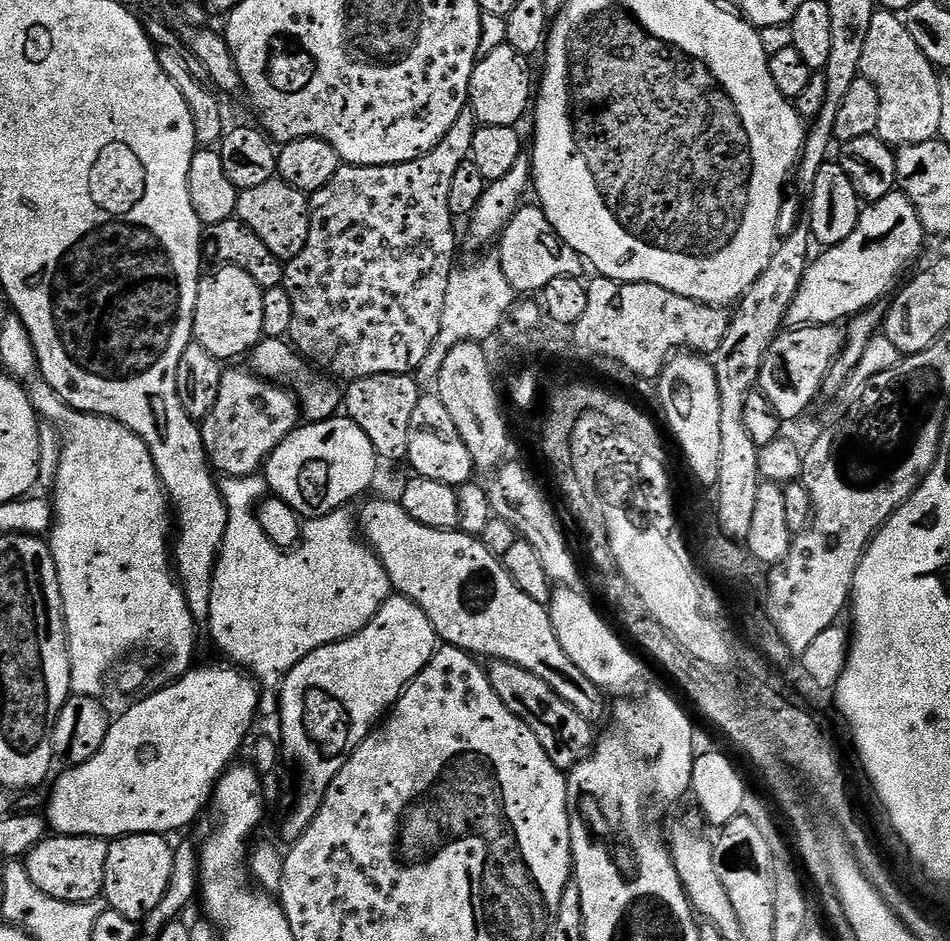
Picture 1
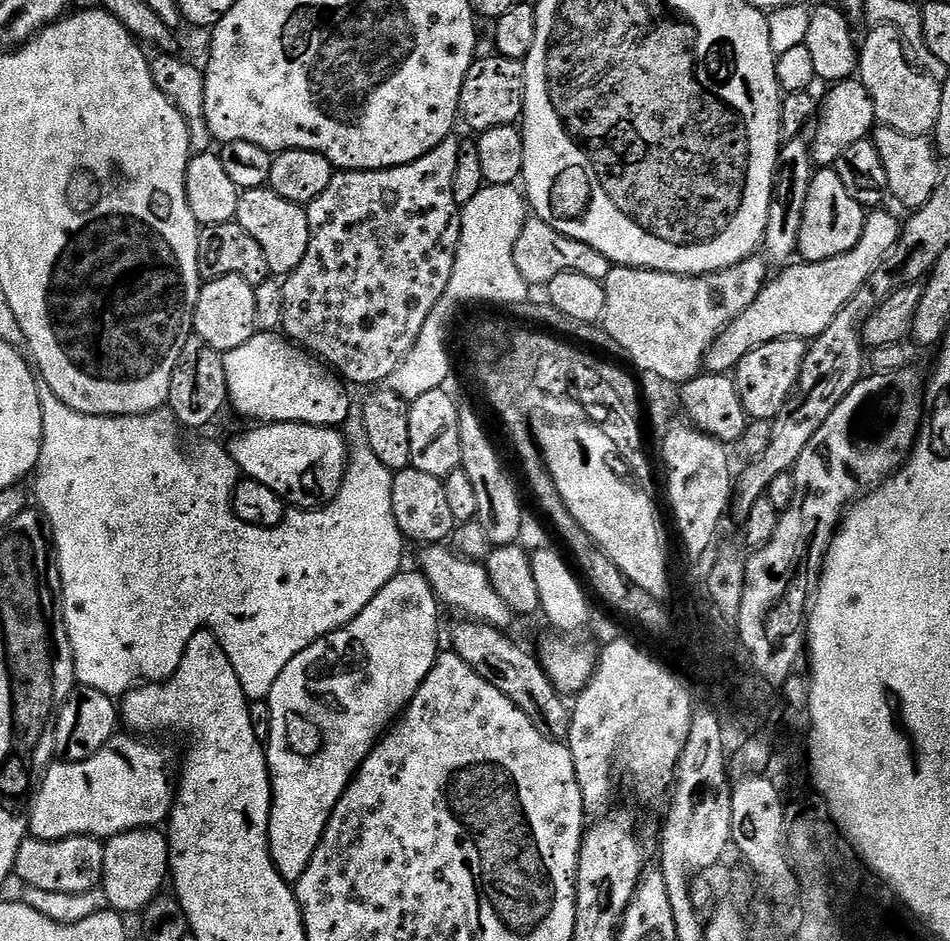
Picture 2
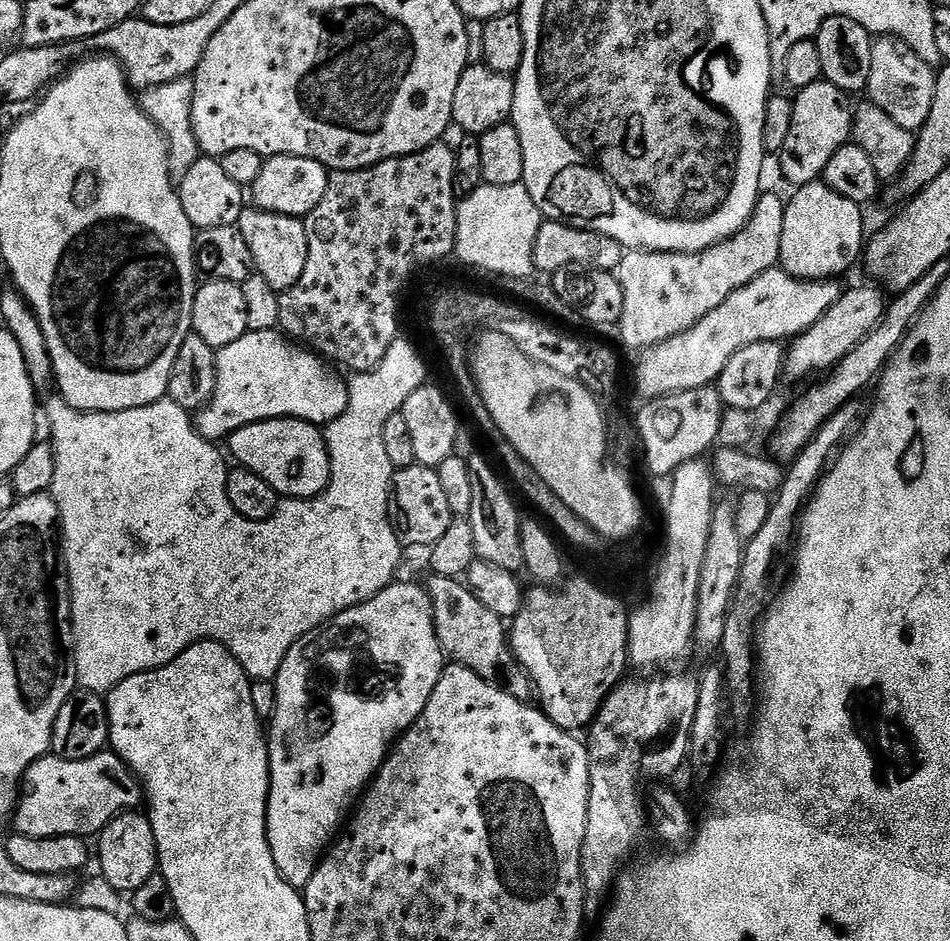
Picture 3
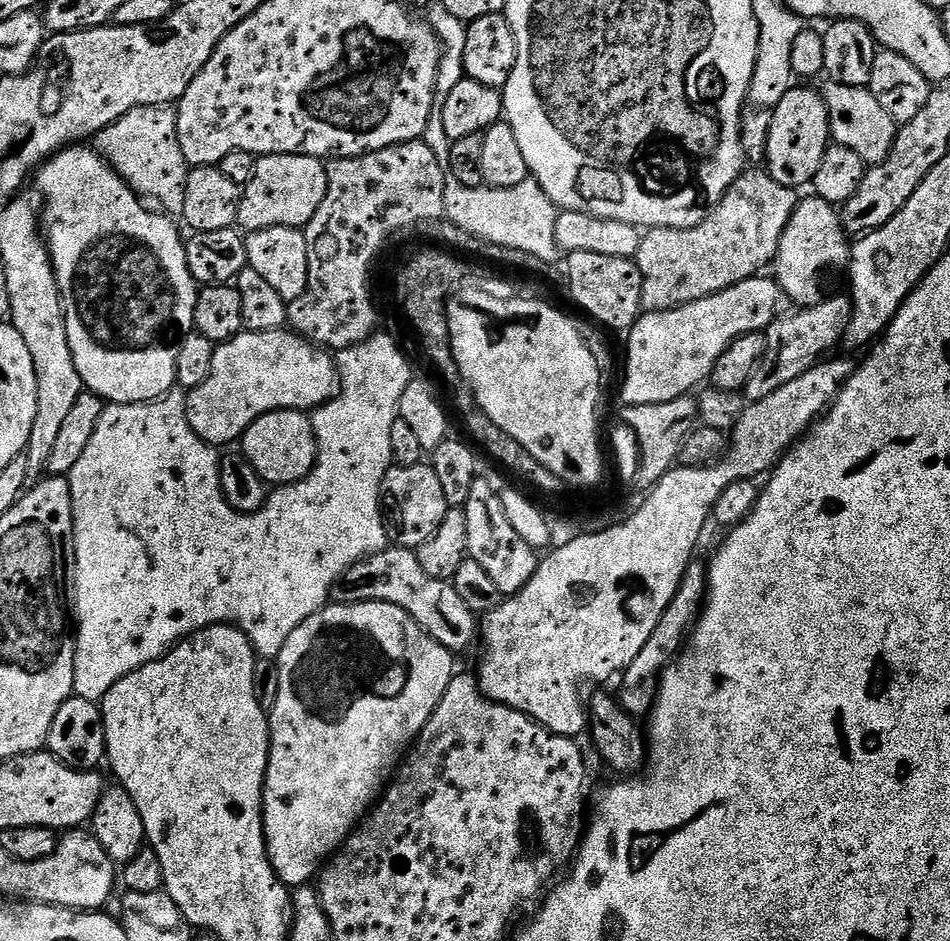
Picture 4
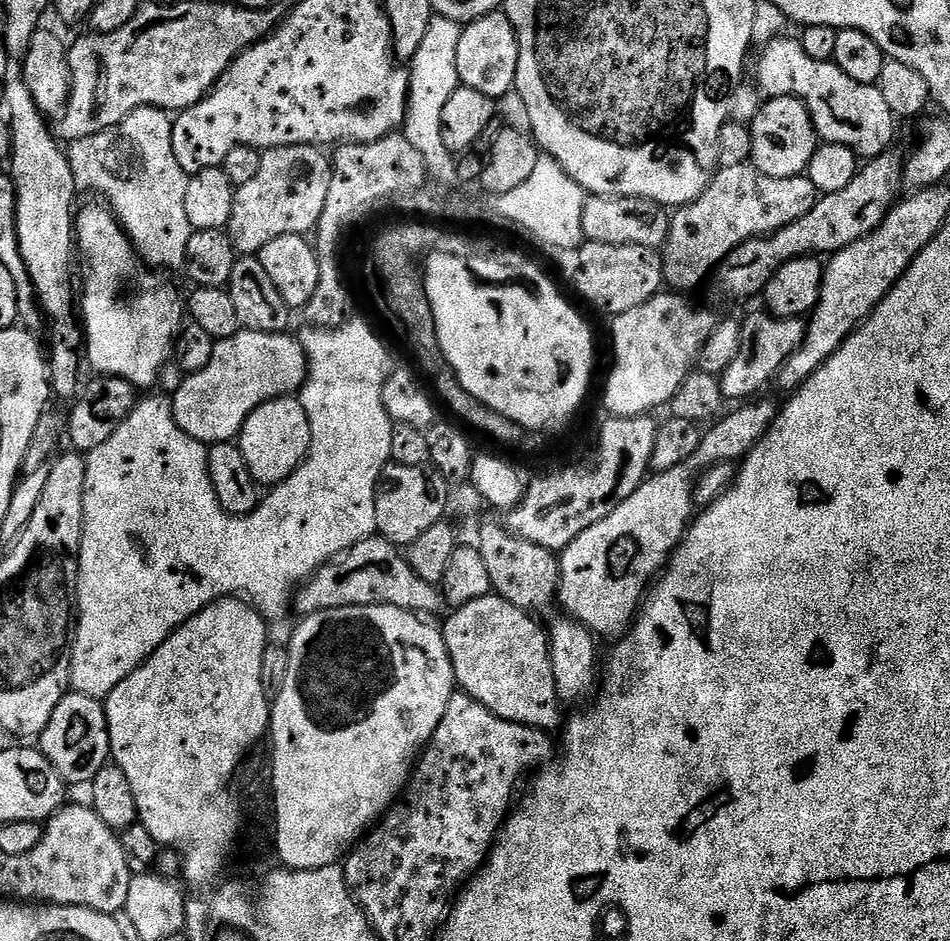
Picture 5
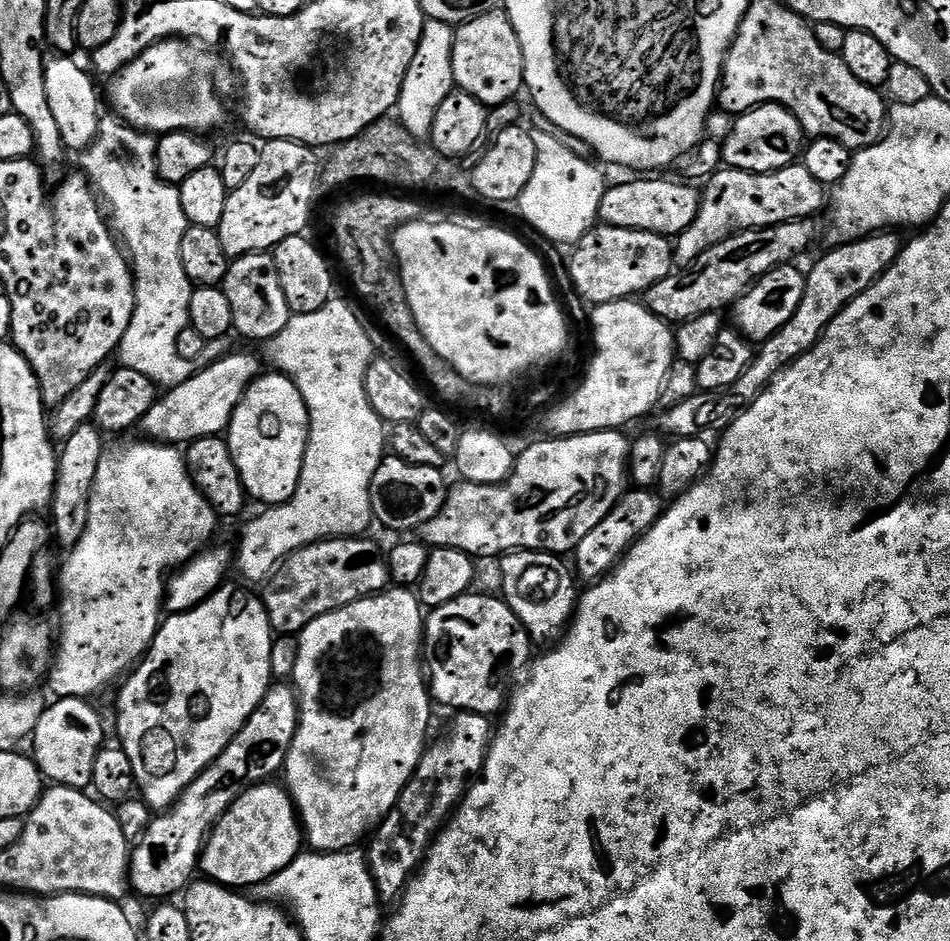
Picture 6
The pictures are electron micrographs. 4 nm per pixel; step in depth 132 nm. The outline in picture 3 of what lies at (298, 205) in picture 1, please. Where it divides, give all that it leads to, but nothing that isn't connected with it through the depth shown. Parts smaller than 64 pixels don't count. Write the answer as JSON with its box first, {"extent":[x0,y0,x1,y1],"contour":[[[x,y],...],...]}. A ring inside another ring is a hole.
{"extent":[238,206,308,292],"contour":[[[248,206],[240,215],[238,227],[242,238],[246,238],[246,246],[250,246],[255,275],[266,278],[267,284],[274,286],[276,292],[290,290],[290,286],[302,278],[302,270],[306,270],[308,243],[301,217],[263,212],[258,207]]]}

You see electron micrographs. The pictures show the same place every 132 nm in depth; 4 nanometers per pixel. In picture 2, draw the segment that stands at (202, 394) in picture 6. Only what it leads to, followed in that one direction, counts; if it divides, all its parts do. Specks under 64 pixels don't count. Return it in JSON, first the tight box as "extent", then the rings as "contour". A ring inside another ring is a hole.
{"extent":[223,331,353,426],"contour":[[[279,331],[257,332],[250,338],[250,342],[242,342],[242,346],[223,353],[223,358],[226,366],[228,404],[238,415],[252,420],[248,422],[340,426],[353,415],[352,400],[348,397],[349,385],[323,360],[305,352],[300,345],[293,344]]]}

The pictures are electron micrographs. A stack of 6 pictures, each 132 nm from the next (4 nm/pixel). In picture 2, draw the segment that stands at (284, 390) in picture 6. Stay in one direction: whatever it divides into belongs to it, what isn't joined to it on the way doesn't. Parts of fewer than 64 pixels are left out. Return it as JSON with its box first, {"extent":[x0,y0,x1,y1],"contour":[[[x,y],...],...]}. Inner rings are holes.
{"extent":[227,423,349,510],"contour":[[[261,423],[259,426],[249,428],[252,428],[249,432],[234,437],[232,444],[227,445],[228,453],[247,479],[262,482],[262,486],[270,486],[274,494],[283,498],[285,505],[295,506],[300,510],[322,508],[336,497],[342,486],[344,471],[348,469],[349,445],[335,427],[319,424]]]}

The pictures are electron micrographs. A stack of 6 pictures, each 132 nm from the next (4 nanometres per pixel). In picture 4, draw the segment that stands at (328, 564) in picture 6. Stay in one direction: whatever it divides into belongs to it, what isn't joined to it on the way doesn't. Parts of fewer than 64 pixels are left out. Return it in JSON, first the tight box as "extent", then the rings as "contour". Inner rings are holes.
{"extent":[330,546,478,654],"contour":[[[389,546],[359,560],[353,568],[346,570],[330,593],[337,604],[361,604],[362,602],[386,602],[406,610],[414,622],[443,646],[447,652],[459,654],[478,640],[477,613],[466,606],[458,590],[447,580],[430,578],[422,570],[415,551],[410,548]]]}

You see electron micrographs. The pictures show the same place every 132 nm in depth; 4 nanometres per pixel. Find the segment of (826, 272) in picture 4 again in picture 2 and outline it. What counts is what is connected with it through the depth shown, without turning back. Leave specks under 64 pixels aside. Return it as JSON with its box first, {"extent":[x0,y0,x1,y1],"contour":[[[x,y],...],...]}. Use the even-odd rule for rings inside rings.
{"extent":[798,166,866,262],"contour":[[[824,166],[813,171],[810,194],[806,194],[806,214],[802,218],[802,230],[798,234],[798,256],[804,262],[826,262],[854,250],[864,233],[866,209],[850,198],[842,178],[838,178],[835,167]]]}

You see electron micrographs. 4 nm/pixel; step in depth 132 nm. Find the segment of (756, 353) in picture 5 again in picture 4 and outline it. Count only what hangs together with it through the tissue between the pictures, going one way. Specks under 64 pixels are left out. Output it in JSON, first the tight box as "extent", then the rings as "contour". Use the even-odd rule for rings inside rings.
{"extent":[742,294,852,401],"contour":[[[832,294],[821,304],[800,308],[794,312],[781,316],[764,332],[766,350],[762,354],[760,365],[756,367],[754,374],[748,379],[748,384],[742,389],[745,401],[766,398],[774,394],[774,390],[786,386],[786,382],[794,382],[798,374],[806,374],[806,370],[821,363],[831,353],[828,351],[836,343],[838,345],[841,343],[848,319],[852,316],[852,301],[847,295]]]}

